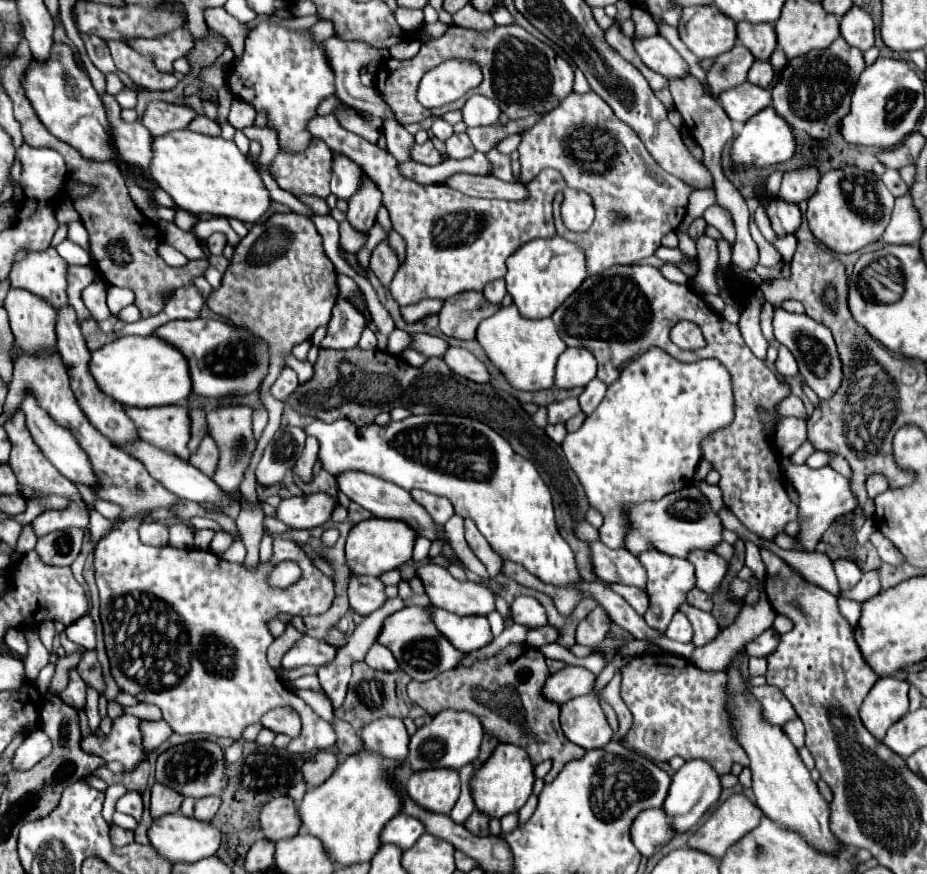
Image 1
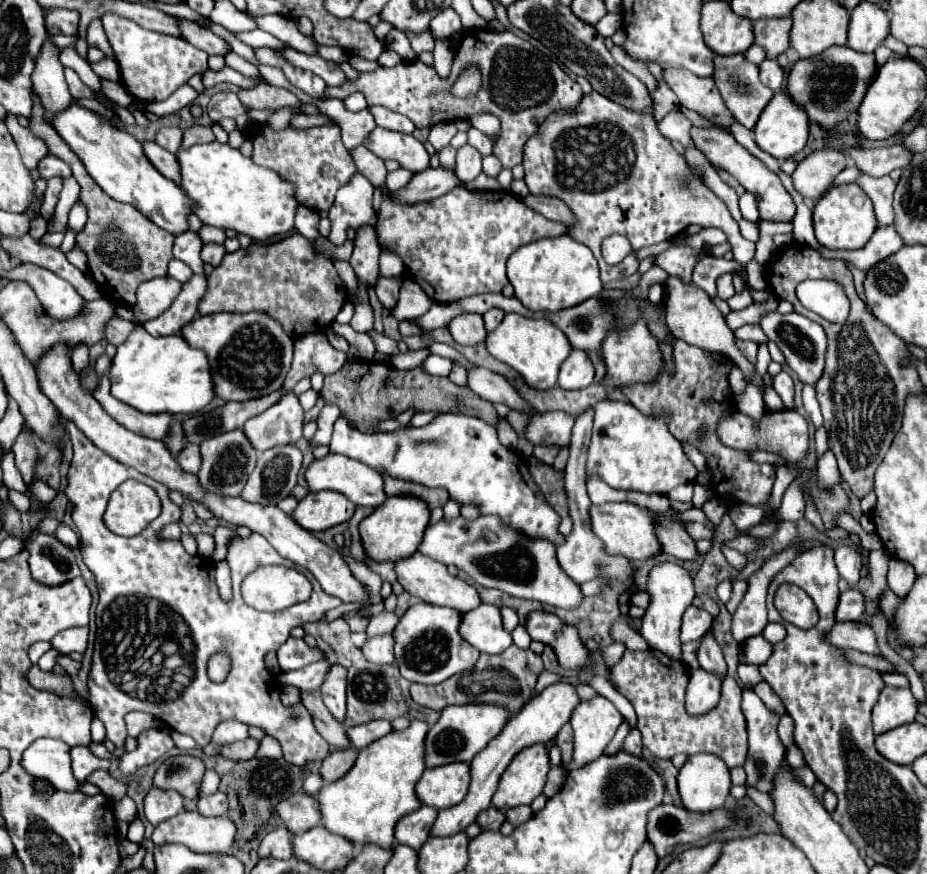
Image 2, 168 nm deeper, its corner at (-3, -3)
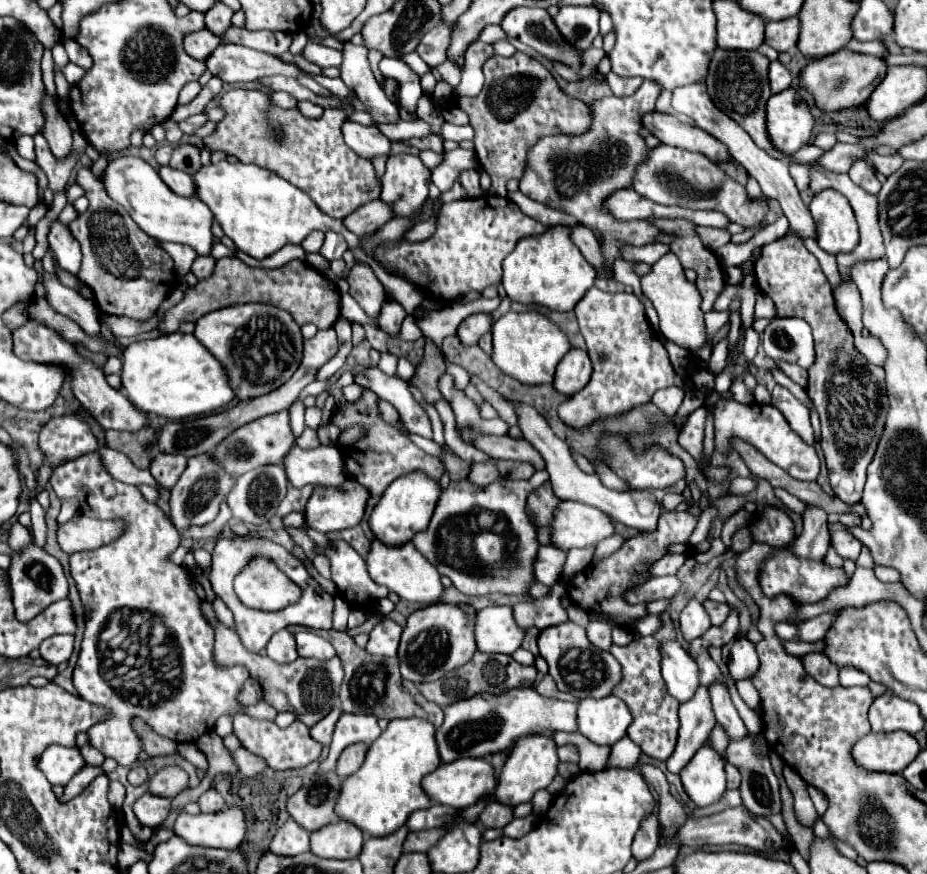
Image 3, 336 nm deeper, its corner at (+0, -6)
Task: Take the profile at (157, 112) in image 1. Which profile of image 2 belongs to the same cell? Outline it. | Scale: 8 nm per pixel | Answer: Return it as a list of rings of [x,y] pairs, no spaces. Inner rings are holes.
[[[172,125],[172,127],[162,127],[156,135],[156,143],[160,147],[164,147],[170,153],[178,153],[180,149],[180,141],[182,141],[182,129]]]

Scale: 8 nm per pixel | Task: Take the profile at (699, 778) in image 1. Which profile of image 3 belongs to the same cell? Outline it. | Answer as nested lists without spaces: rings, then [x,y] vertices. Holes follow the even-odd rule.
[[[701,746],[689,764],[681,770],[681,782],[695,806],[715,804],[725,794],[725,760],[711,748]]]

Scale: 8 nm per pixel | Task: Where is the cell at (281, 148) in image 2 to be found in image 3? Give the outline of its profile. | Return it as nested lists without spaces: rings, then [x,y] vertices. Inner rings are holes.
[[[231,90],[221,98],[221,106],[225,108],[227,116],[217,124],[217,132],[213,136],[205,138],[205,144],[213,150],[225,150],[227,154],[235,154],[245,164],[257,164],[261,168],[273,170],[297,188],[301,188],[321,212],[325,212],[331,218],[343,220],[349,216],[355,208],[363,206],[369,200],[379,198],[381,186],[375,178],[373,164],[361,156],[357,156],[347,144],[343,142],[341,124],[347,118],[345,110],[325,110],[321,118],[309,120],[301,116],[297,108],[281,110],[269,104],[269,96],[257,90]]]

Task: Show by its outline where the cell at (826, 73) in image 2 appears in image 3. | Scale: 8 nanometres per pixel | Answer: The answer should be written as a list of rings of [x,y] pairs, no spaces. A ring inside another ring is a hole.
[[[843,48],[825,58],[809,62],[799,74],[799,90],[807,90],[813,96],[815,106],[821,108],[823,112],[839,112],[853,106],[863,106],[871,92],[875,90],[875,86],[883,80],[885,70],[887,64],[883,58]]]

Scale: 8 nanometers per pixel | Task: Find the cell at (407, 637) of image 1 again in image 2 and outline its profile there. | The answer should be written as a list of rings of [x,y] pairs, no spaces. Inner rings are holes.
[[[418,603],[410,607],[394,629],[394,653],[402,677],[412,683],[438,685],[454,673],[470,671],[478,661],[480,651],[462,639],[458,633],[460,621],[462,615],[450,607],[434,607],[430,603]]]

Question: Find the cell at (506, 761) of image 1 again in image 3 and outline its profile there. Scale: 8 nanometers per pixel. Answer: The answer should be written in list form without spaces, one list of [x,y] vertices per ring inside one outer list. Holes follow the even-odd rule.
[[[533,734],[533,736],[519,738],[517,744],[511,748],[507,762],[499,774],[499,784],[495,788],[495,800],[503,802],[507,806],[517,806],[521,802],[529,802],[537,790],[547,788],[551,784],[553,776],[557,774],[557,762],[559,762],[557,748],[549,736]]]

